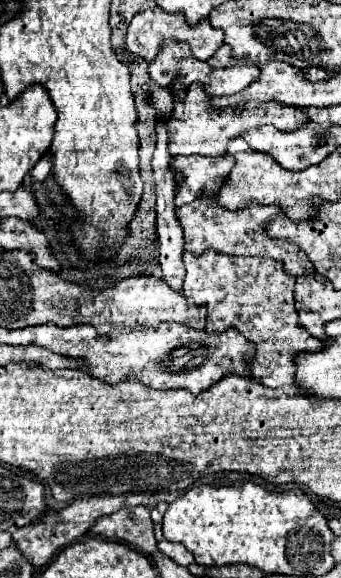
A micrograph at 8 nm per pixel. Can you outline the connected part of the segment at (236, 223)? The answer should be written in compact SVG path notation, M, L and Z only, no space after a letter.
M206 196L190 204L184 204L182 208L176 210L176 216L184 230L184 250L192 252L194 256L202 254L206 248L214 248L216 252L232 254L232 256L268 256L282 262L286 272L292 276L312 274L314 264L296 244L290 244L284 238L268 236L266 224L270 224L270 220L280 214L282 214L282 208L278 208L278 204L262 206L262 204L252 202L250 206L242 210L228 210L216 198L206 198Z

